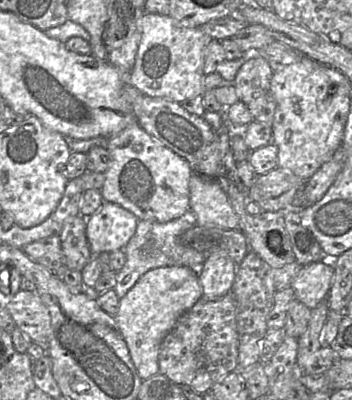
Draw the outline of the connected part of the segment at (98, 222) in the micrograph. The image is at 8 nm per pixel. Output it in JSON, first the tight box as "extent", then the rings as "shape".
{"extent":[81,202,139,287],"shape":[[[103,202],[93,215],[86,218],[90,260],[81,274],[84,284],[94,287],[102,274],[98,255],[124,249],[134,235],[139,219],[132,212],[111,202]]]}

